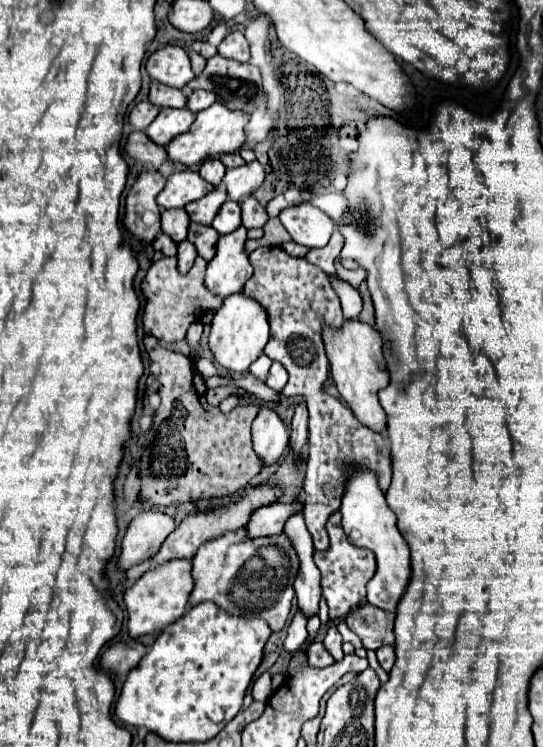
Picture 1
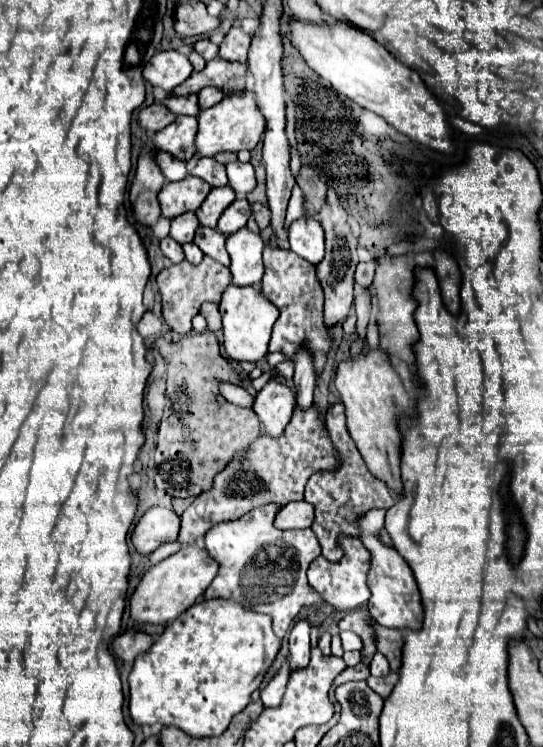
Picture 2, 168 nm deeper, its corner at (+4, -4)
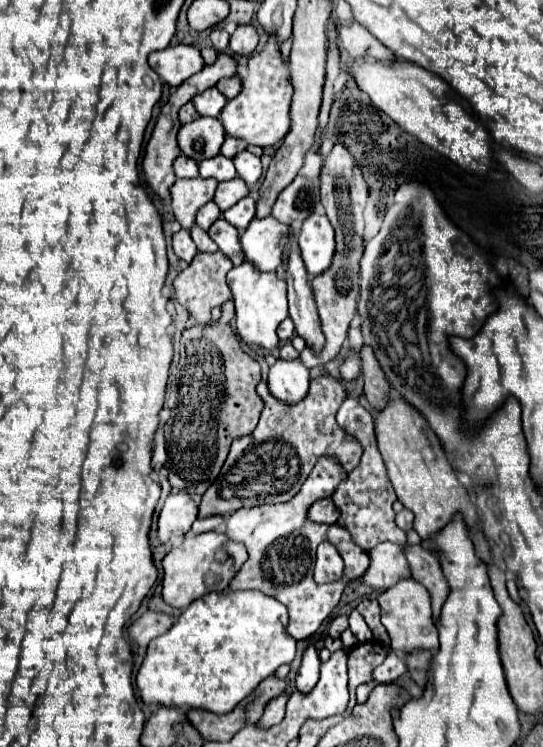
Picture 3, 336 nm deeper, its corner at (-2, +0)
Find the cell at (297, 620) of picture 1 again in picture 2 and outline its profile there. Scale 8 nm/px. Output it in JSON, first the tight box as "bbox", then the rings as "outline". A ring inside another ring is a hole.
{"bbox":[262,662,290,708],"outline":[[[288,662],[280,668],[280,672],[270,680],[270,684],[262,690],[262,704],[266,708],[278,708],[278,704],[282,704],[282,696],[284,696],[284,688],[286,688],[286,682],[288,682],[288,676],[290,676],[290,668],[288,668]]]}

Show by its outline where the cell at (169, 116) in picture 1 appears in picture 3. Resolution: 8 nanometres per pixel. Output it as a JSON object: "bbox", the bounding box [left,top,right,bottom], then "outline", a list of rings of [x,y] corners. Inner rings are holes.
{"bbox":[178,116,224,162],"outline":[[[200,116],[178,130],[178,146],[182,154],[200,162],[218,154],[224,142],[224,128],[218,118]]]}

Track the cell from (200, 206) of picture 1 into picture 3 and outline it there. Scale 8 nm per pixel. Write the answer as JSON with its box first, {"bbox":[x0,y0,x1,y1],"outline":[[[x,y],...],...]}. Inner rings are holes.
{"bbox":[214,178,250,214],"outline":[[[234,178],[230,182],[220,182],[216,188],[216,194],[214,194],[214,202],[220,208],[220,214],[226,212],[230,206],[234,206],[244,196],[248,196],[248,192],[250,192],[248,186],[240,178]]]}

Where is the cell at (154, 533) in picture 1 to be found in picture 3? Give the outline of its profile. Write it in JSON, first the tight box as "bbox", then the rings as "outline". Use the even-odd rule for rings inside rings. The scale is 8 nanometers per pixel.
{"bbox":[158,492,198,542],"outline":[[[186,492],[170,494],[158,516],[158,540],[168,542],[170,538],[184,536],[196,520],[198,506]]]}

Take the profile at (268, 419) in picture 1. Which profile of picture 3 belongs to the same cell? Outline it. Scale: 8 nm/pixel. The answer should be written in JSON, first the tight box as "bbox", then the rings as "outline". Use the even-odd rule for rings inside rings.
{"bbox":[268,358,310,406],"outline":[[[278,358],[278,362],[270,368],[268,390],[282,404],[292,406],[304,400],[308,394],[308,384],[310,384],[310,370],[304,368],[298,360],[284,362]]]}

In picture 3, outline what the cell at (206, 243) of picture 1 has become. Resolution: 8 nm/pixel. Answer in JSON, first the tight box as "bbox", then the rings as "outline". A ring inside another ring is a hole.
{"bbox":[208,218,244,266],"outline":[[[218,218],[210,226],[208,234],[218,244],[218,250],[224,252],[236,266],[244,262],[244,252],[242,252],[240,242],[238,242],[238,230],[232,224],[228,224],[224,218]]]}

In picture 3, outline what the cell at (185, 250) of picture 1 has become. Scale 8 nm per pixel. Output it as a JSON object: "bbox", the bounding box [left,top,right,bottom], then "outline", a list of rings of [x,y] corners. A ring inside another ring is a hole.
{"bbox":[190,224,218,252],"outline":[[[196,224],[190,228],[190,236],[192,236],[198,252],[216,252],[218,250],[218,246],[212,242],[212,238],[202,228],[198,228]]]}

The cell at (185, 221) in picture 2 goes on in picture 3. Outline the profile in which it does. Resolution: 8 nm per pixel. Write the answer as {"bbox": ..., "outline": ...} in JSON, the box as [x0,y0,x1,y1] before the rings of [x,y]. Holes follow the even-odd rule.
{"bbox":[196,202,220,230],"outline":[[[208,202],[208,204],[204,204],[204,206],[198,210],[198,214],[196,214],[196,224],[198,224],[202,230],[208,230],[218,216],[220,216],[220,212],[218,212],[216,204],[214,204],[214,202]]]}

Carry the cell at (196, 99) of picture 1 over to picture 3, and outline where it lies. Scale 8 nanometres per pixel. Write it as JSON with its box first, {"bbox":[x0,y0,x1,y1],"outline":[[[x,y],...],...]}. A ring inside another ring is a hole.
{"bbox":[216,76,240,100],"outline":[[[240,76],[224,78],[224,80],[220,80],[220,82],[216,84],[216,88],[218,88],[220,92],[224,92],[224,96],[226,96],[228,100],[232,100],[232,98],[240,92]]]}

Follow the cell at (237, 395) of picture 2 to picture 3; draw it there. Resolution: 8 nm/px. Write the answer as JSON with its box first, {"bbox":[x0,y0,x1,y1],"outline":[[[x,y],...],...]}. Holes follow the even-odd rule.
{"bbox":[198,378,360,520],"outline":[[[314,378],[308,396],[294,406],[274,400],[266,382],[260,382],[256,392],[264,402],[260,422],[252,434],[232,442],[230,454],[220,472],[222,478],[218,478],[202,496],[198,520],[208,516],[230,516],[234,510],[256,506],[260,498],[262,502],[290,500],[300,490],[300,484],[308,478],[318,458],[334,458],[346,472],[352,472],[360,462],[360,444],[336,424],[336,412],[346,400],[346,390],[336,378]]]}

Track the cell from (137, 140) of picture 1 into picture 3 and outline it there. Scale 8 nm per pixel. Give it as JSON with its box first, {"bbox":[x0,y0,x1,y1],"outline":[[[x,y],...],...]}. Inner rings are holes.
{"bbox":[174,154,198,178],"outline":[[[180,154],[174,160],[174,172],[176,172],[176,178],[196,178],[198,176],[198,164],[192,158]]]}

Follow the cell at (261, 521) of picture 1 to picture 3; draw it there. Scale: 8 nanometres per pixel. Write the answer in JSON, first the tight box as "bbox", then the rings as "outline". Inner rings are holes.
{"bbox":[306,498,336,524],"outline":[[[330,498],[316,500],[308,510],[306,510],[308,520],[314,520],[318,524],[334,524],[336,522],[336,506],[332,504]]]}

